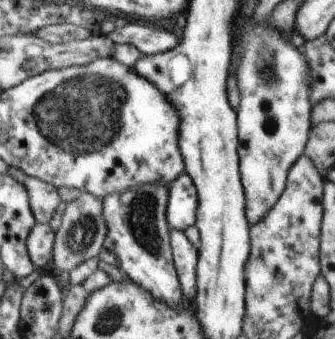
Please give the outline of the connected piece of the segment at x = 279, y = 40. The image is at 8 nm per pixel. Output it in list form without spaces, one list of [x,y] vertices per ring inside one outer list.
[[[251,18],[245,20],[247,20],[247,28],[245,28],[245,34],[240,43],[243,53],[234,73],[240,98],[237,107],[239,144],[237,144],[236,151],[239,154],[245,218],[250,225],[254,225],[261,221],[267,211],[276,203],[283,192],[288,170],[303,154],[303,148],[307,142],[307,132],[313,125],[309,95],[311,70],[309,62],[301,54],[301,50],[290,43],[291,36],[298,34],[297,31],[293,30],[287,39],[283,39],[277,31],[270,29],[265,21],[254,24]]]

